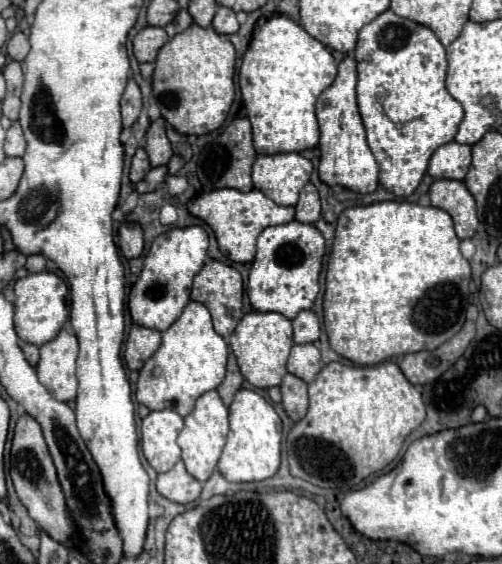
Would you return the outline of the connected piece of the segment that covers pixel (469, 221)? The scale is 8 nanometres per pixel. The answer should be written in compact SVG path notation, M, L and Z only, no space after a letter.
M438 179L430 187L430 199L432 205L438 209L444 209L456 227L456 235L460 239L468 239L478 229L478 217L476 217L476 203L472 193L466 189L462 181L452 179Z

